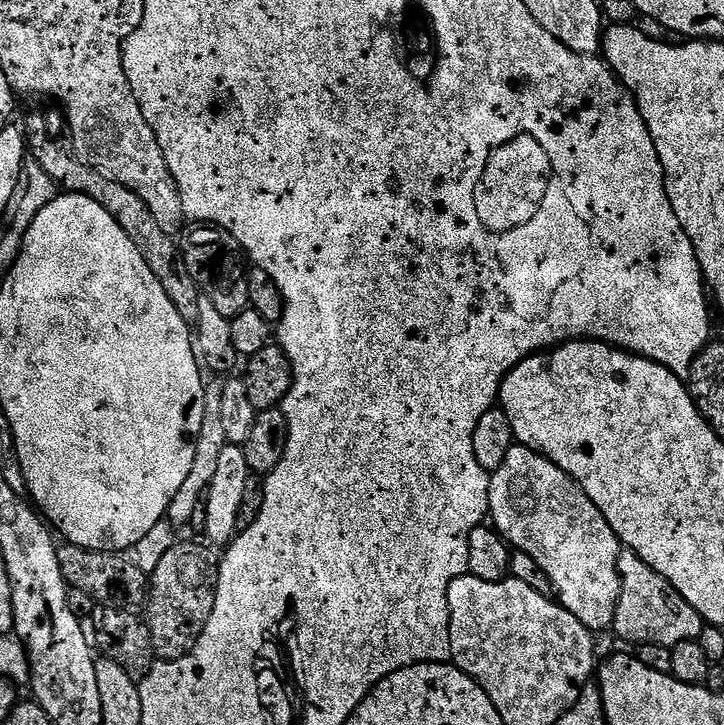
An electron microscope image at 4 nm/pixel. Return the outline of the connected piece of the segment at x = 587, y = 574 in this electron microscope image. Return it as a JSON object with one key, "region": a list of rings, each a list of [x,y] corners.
{"region":[[[513,443],[510,454],[506,454],[506,462],[502,462],[502,466],[491,473],[488,510],[496,531],[515,551],[530,554],[530,558],[534,558],[534,562],[538,562],[540,569],[548,575],[558,603],[570,610],[570,614],[574,614],[574,618],[578,618],[578,622],[582,622],[589,632],[607,633],[614,622],[620,597],[618,558],[622,545],[610,522],[606,522],[602,510],[590,502],[586,490],[582,490],[582,486],[578,486],[578,482],[570,478],[566,470],[554,466],[554,462],[550,462],[542,453]]]}

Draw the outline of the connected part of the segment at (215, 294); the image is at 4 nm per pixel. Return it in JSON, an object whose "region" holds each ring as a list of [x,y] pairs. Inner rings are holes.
{"region":[[[215,226],[193,228],[196,229],[192,233],[189,231],[178,244],[180,255],[184,257],[186,270],[190,270],[201,293],[208,296],[210,302],[214,302],[214,306],[218,306],[218,311],[222,315],[231,318],[242,314],[250,306],[248,302],[250,298],[250,286],[248,285],[250,268],[246,263],[244,249],[229,232],[222,232]]]}

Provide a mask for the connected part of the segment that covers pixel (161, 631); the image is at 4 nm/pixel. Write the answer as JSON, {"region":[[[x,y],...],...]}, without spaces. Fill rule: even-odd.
{"region":[[[177,542],[172,551],[162,557],[158,568],[150,576],[146,619],[151,632],[153,655],[159,661],[176,661],[188,656],[204,633],[205,622],[214,610],[221,557],[215,556],[211,552],[213,549],[204,544]]]}

